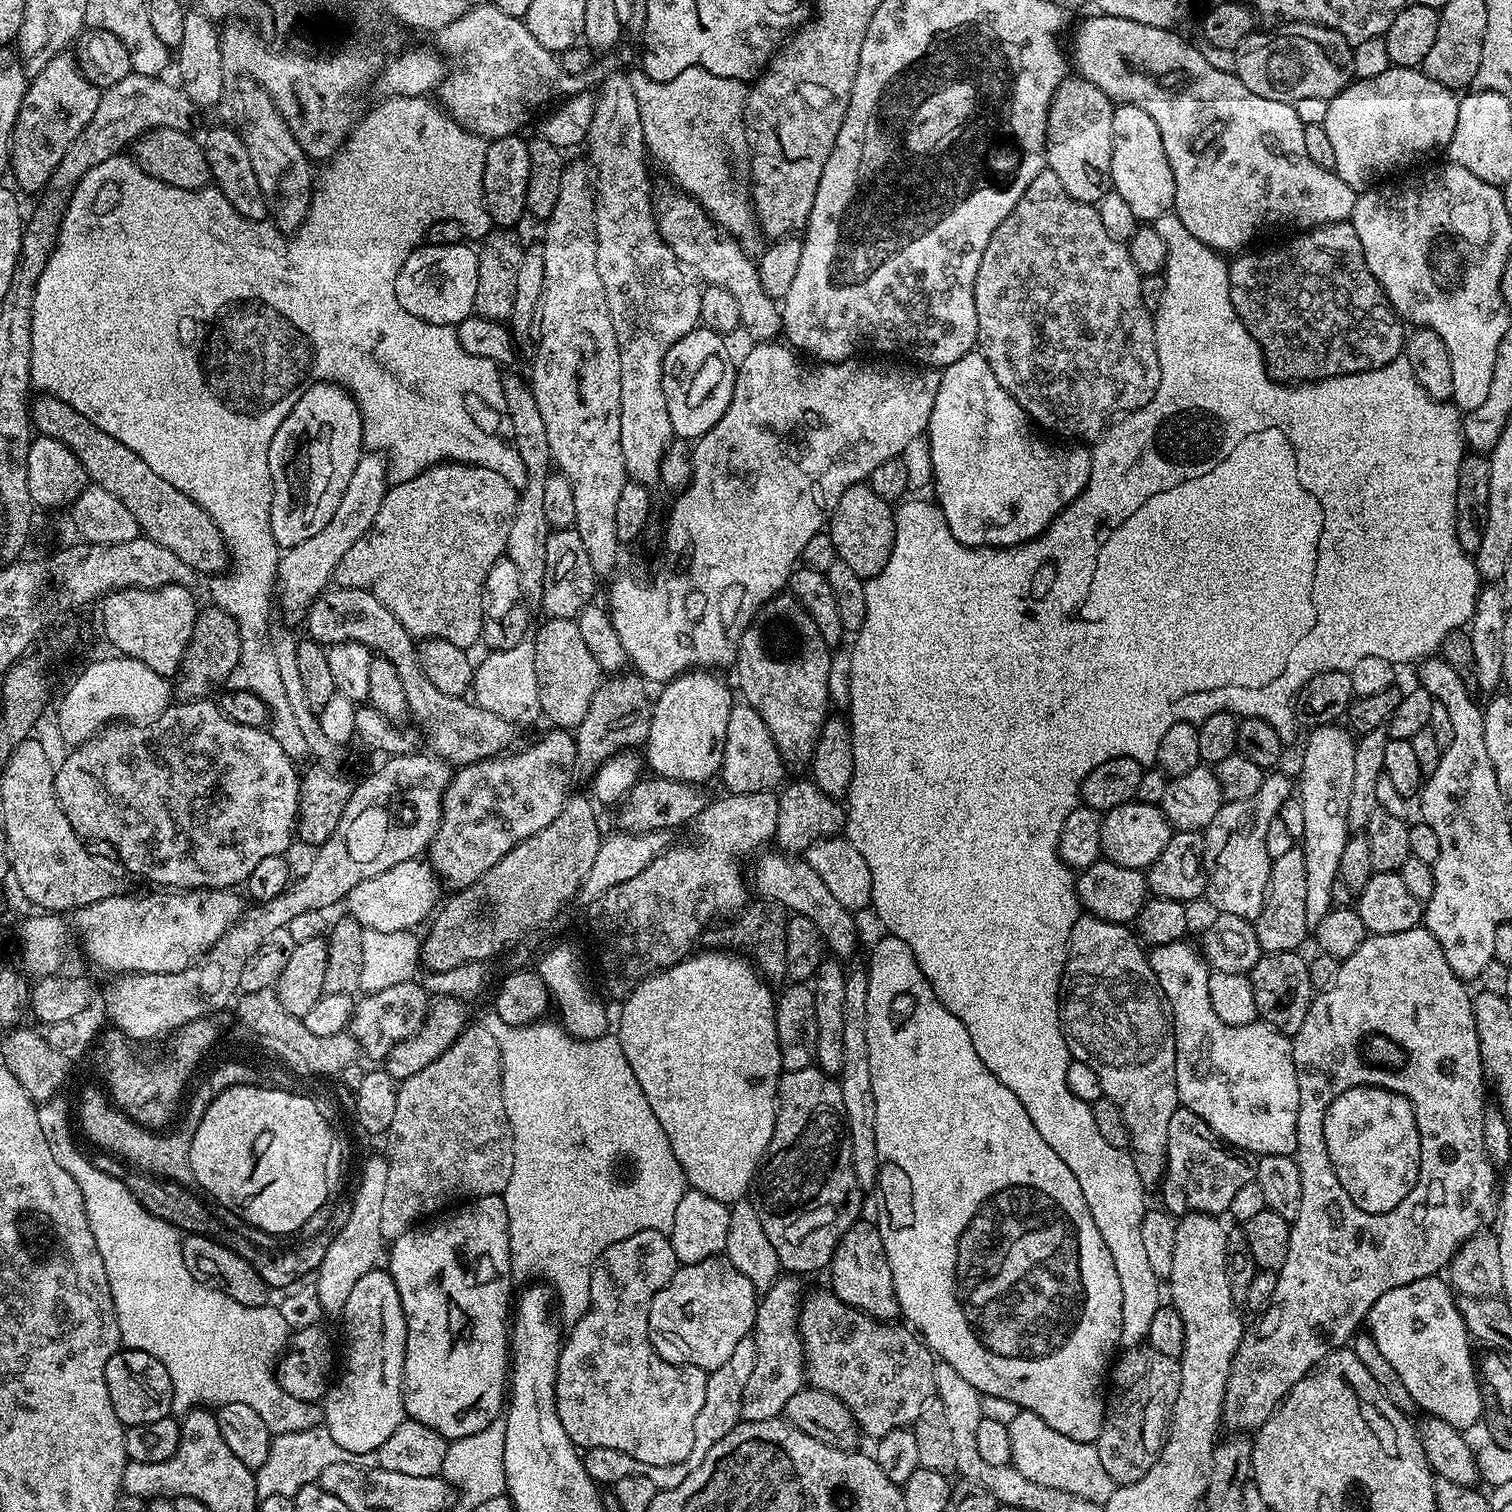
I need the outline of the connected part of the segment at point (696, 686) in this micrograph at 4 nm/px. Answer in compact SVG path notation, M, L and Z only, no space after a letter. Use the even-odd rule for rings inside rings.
M693 670L691 672L684 672L680 676L676 676L674 679L667 681L667 683L665 683L663 687L661 687L664 689L661 690L660 697L658 695L655 697L654 703L652 705L652 717L650 718L650 734L648 735L648 743L646 745L646 751L648 751L648 756L646 755L646 764L649 769L653 768L651 771L655 773L655 775L664 776L667 780L680 780L684 784L694 784L700 786L703 785L703 780L708 780L711 778L711 776L715 777L717 773L719 773L720 767L722 766L722 762L724 761L724 747L726 746L726 726L728 725L728 723L730 723L730 710L732 709L734 703L734 697L732 697L733 689L730 687L730 684L730 689L728 689L727 682L724 681L723 678L720 676L723 675L717 674L715 671L712 670Z

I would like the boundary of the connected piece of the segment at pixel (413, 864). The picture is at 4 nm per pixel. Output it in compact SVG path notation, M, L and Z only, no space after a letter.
M423 859L398 862L398 866L390 866L390 870L386 870L374 878L366 878L366 882L358 882L358 886L351 888L346 897L346 905L348 904L346 912L364 928L386 930L387 932L410 932L419 929L419 924L423 925L437 911L442 900L440 888L442 889L441 881L432 871L432 865Z

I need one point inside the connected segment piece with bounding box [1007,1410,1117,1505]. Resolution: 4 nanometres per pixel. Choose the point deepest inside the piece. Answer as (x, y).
(1038, 1452)

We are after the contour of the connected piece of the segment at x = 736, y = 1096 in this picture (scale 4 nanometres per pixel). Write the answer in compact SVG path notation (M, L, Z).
M728 950L700 951L674 966L661 968L649 974L645 980L640 981L635 988L627 993L628 1001L620 1008L618 1035L622 1054L626 1054L626 1062L630 1062L630 1070L634 1070L634 1078L638 1078L638 1086L642 1086L642 1090L646 1094L646 1102L650 1102L650 1110L654 1110L654 1118L658 1118L658 1122L662 1122L662 1130L666 1130L666 1138L670 1138L670 1150L674 1150L689 1185L695 1191L710 1194L710 1198L718 1198L718 1202L730 1206L735 1200L745 1199L749 1195L757 1171L770 1146L770 1138L774 1134L776 1091L782 1075L780 1051L778 1050L778 1030L776 1029L776 996L768 989L771 987L766 983L764 977L747 959Z

